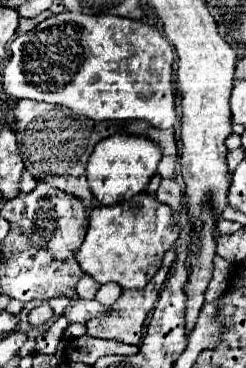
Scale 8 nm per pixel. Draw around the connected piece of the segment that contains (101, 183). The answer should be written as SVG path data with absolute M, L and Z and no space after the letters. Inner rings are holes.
M116 134L98 142L94 152L90 154L86 168L92 196L104 206L114 206L124 200L130 200L134 194L140 194L146 188L150 178L156 174L160 160L162 160L162 150L146 136Z

